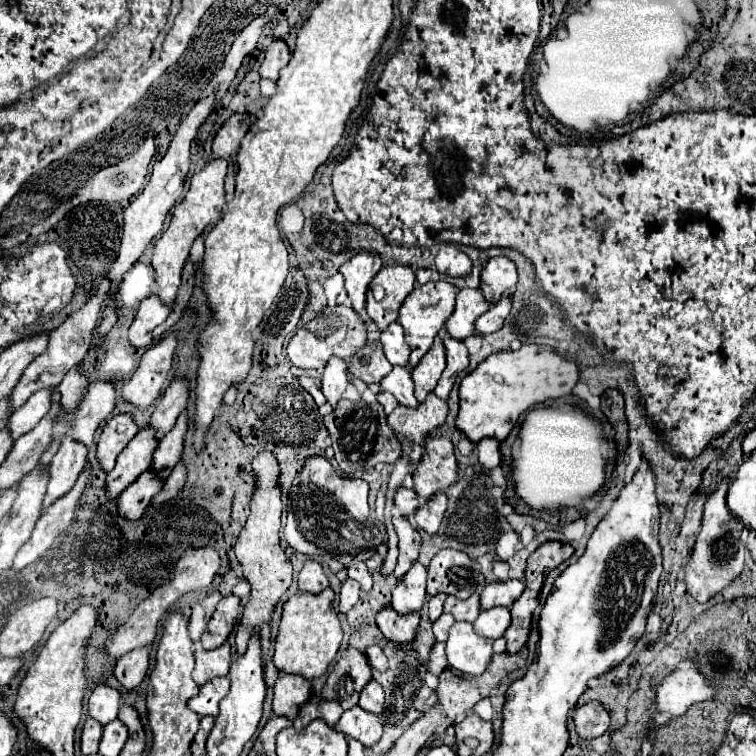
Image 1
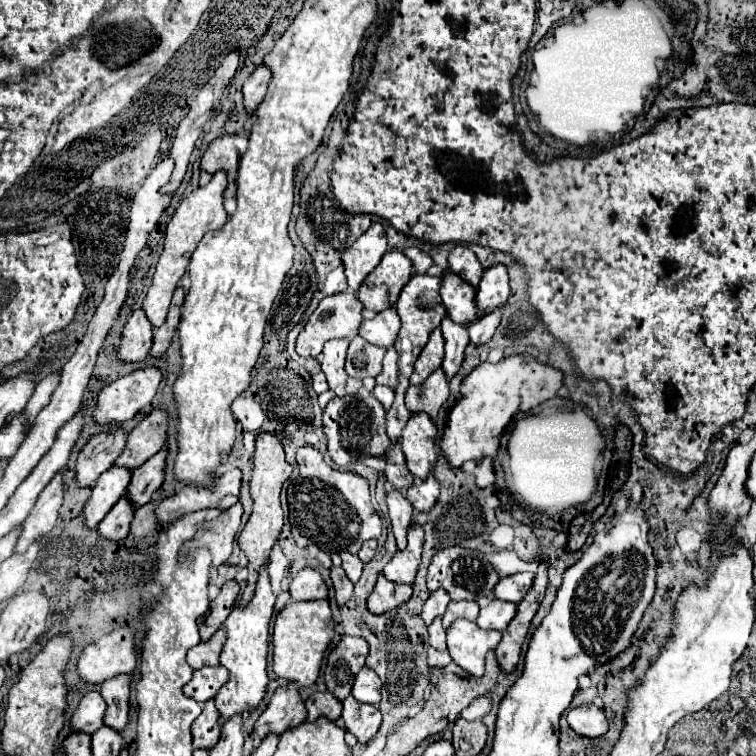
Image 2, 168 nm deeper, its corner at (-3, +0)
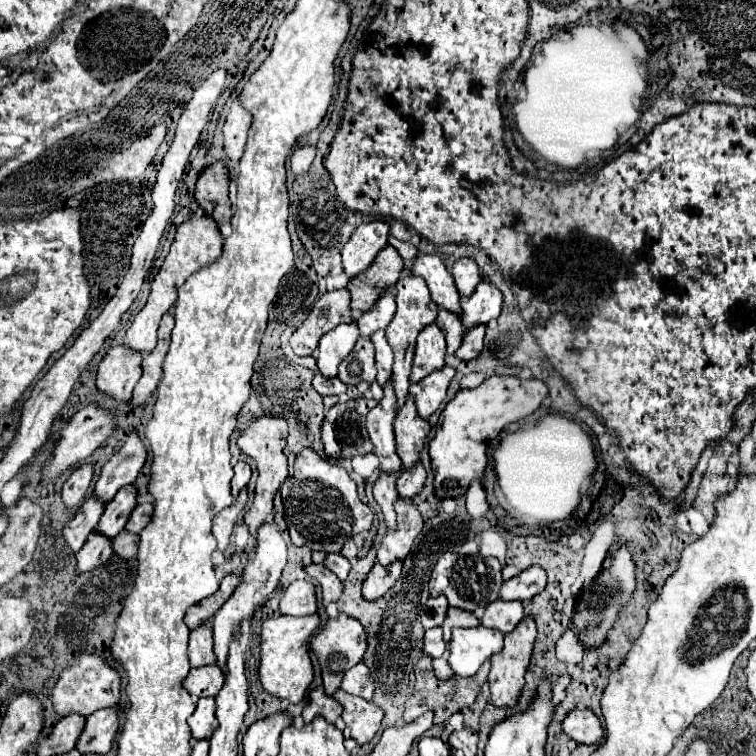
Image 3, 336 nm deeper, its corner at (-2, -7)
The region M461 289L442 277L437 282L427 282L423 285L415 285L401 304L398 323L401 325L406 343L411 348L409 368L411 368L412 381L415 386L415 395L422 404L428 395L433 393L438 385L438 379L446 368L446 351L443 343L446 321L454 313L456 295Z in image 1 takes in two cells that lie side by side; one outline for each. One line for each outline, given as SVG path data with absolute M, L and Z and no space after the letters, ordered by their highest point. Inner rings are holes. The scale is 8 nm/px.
M442 277L437 282L427 282L423 285L415 285L401 304L399 310L398 323L401 325L406 343L411 348L409 357L409 368L416 367L420 359L426 355L434 343L435 336L442 334L445 329L446 321L454 313L456 304L456 295L461 289Z
M442 334L435 336L434 343L416 367L411 368L415 395L422 404L438 385L438 379L446 368L446 351Z

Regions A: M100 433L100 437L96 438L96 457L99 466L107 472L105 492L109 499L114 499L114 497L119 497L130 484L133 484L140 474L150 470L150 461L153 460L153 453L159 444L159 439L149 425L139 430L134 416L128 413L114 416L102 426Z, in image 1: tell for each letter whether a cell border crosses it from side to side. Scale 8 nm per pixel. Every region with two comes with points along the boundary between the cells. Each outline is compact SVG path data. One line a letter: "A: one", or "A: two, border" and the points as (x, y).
A: two, border (139, 430), (118, 454), (113, 467), (107, 472)

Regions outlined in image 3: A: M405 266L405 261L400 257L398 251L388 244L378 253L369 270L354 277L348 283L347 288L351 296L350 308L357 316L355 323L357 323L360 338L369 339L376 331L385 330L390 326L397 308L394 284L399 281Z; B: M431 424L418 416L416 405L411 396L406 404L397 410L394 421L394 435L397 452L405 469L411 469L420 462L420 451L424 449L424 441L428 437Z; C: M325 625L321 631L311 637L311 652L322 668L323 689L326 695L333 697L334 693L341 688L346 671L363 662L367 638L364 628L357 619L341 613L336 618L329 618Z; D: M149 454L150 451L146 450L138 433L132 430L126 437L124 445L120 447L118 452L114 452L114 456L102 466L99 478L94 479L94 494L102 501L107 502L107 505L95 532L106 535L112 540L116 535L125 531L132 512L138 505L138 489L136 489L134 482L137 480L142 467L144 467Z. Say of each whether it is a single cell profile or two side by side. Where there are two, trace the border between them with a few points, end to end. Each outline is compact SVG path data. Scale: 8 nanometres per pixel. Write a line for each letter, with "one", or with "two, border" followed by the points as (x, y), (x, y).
A: two, border (393, 289), (387, 290), (368, 311), (356, 315)
B: one
C: one
D: two, border (133, 484), (130, 483), (123, 486), (107, 502)

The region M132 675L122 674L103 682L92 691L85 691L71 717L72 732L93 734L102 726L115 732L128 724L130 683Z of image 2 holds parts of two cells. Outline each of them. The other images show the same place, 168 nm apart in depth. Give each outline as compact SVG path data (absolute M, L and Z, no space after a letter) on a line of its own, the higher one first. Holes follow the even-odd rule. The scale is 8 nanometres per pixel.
M122 674L110 678L97 688L106 703L103 726L115 732L121 733L121 730L128 724L131 681L132 675Z
M97 688L92 691L85 691L82 697L79 706L70 716L70 729L72 732L84 732L84 734L90 735L102 728L106 703Z

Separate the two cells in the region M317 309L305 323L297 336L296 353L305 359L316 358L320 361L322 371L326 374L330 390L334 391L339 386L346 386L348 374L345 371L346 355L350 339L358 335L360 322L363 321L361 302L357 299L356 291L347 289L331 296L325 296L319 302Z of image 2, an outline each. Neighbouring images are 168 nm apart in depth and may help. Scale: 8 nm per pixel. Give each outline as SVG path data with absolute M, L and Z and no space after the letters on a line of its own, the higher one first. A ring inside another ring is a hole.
M350 288L344 292L325 296L318 305L315 312L302 324L303 329L297 336L296 353L305 359L318 359L324 344L331 339L353 339L355 335L358 335L360 322L363 321L361 311L364 306L357 299L356 291L352 291Z
M331 339L323 346L318 361L322 371L326 374L330 390L334 391L339 386L346 386L348 374L345 371L346 355L350 339Z

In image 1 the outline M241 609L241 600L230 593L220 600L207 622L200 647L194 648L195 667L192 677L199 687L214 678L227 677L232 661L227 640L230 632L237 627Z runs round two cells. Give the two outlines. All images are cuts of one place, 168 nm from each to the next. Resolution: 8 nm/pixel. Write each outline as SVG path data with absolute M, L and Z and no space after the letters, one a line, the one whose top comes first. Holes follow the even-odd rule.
M230 593L220 600L215 608L213 616L207 622L206 631L200 639L200 648L206 651L220 648L227 642L230 632L237 627L237 621L241 617L242 603L236 595Z
M221 644L220 648L206 651L200 647L194 648L195 667L192 672L194 682L199 687L214 678L227 677L231 664L230 644Z

